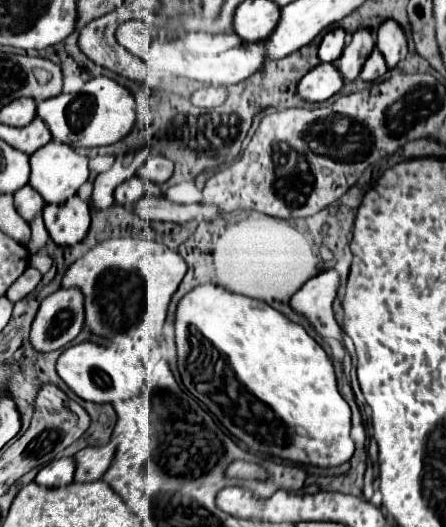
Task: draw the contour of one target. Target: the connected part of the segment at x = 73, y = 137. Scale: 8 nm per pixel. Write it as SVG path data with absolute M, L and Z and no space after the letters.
M109 77L89 79L79 93L61 93L53 99L45 99L37 105L37 115L45 121L55 141L61 141L73 149L79 147L103 147L123 139L135 123L133 95Z

